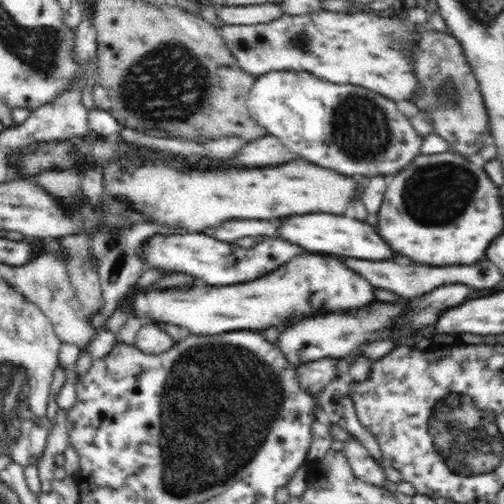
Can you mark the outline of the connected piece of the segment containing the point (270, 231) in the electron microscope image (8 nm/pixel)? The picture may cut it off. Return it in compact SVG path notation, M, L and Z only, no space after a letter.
M232 220L214 228L214 236L222 242L236 242L244 236L274 236L278 230L278 220Z

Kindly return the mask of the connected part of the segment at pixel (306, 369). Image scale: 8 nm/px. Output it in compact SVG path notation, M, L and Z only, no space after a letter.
M321 358L302 364L299 368L301 386L316 396L337 378L336 362L335 358Z

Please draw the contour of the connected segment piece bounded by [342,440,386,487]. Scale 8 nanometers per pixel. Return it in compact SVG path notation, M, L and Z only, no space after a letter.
M355 440L345 442L342 452L354 476L374 486L383 487L386 484L385 464L379 467L376 459L367 453L367 449L360 442Z

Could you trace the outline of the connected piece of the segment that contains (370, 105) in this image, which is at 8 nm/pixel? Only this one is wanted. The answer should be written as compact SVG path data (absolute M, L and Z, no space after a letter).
M270 71L254 79L245 101L250 116L268 135L280 139L300 158L347 177L357 177L354 174L364 174L368 178L396 174L421 154L424 136L414 131L410 120L398 110L394 100L360 86L338 86L324 82L308 71Z

